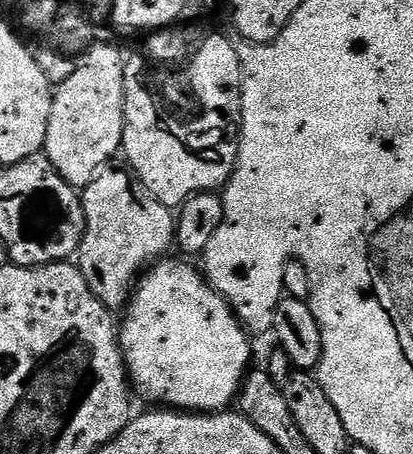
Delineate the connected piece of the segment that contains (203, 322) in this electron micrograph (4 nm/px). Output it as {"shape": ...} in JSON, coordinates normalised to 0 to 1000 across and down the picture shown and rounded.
{"shape":[[[397,568],[385,577],[366,584],[341,606],[334,623],[327,628],[324,641],[305,672],[305,685],[298,689],[300,714],[288,716],[286,747],[291,753],[291,771],[300,780],[300,808],[315,830],[317,844],[351,872],[358,881],[370,881],[370,892],[395,894],[407,903],[433,903],[438,907],[540,907],[554,896],[552,890],[574,879],[581,870],[584,852],[591,844],[593,828],[605,817],[600,800],[610,793],[610,758],[600,751],[600,740],[591,733],[593,716],[579,696],[571,694],[564,672],[554,670],[511,626],[489,606],[487,593],[472,590],[465,581],[453,581],[446,573],[416,573],[419,568]]]}

